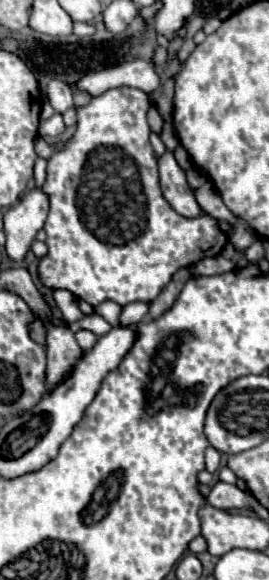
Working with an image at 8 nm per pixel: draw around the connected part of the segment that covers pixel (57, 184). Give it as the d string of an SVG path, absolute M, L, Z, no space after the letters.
M114 88L78 110L76 134L66 148L48 160L48 176L42 190L50 196L50 214L44 224L48 254L40 260L38 274L48 288L66 288L74 296L96 306L102 300L114 300L120 306L130 302L152 302L170 282L178 268L194 266L194 262L218 256L228 236L220 230L216 218L202 212L200 216L180 216L164 200L158 184L156 154L150 146L150 128L146 108L150 98L136 88Z

